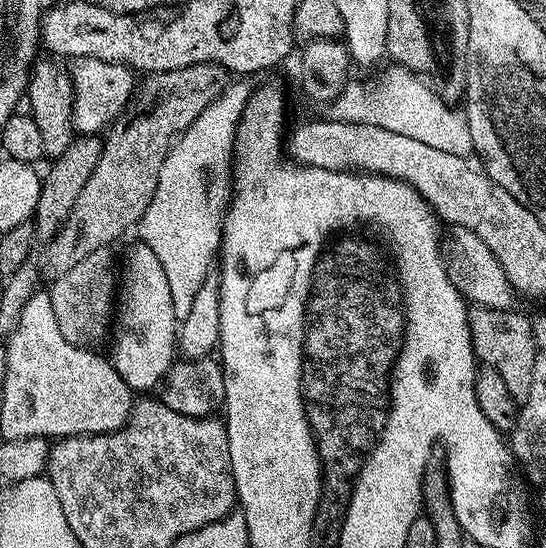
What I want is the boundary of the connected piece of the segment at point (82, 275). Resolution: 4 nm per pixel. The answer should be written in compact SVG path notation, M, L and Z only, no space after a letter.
M99 247L90 253L74 269L65 275L55 276L56 284L50 287L54 317L62 337L79 347L99 348L104 338L109 338L110 324L114 319L114 304L118 299L118 259L111 255L108 247Z

